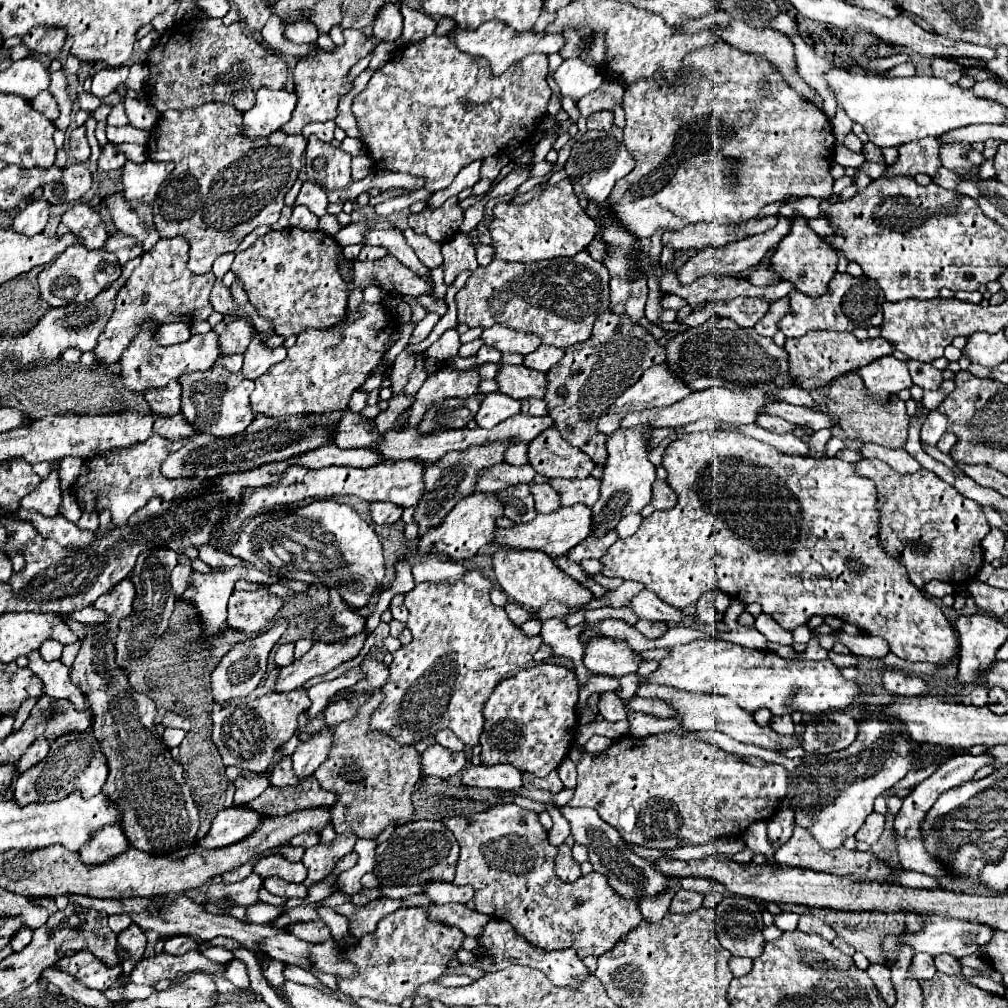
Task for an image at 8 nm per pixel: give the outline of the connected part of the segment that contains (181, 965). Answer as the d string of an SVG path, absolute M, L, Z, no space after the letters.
M197 949L187 951L183 955L167 955L167 951L163 951L151 957L143 957L139 963L135 963L131 971L131 981L139 985L155 985L161 979L179 979L189 971L223 975L225 965L209 961Z

